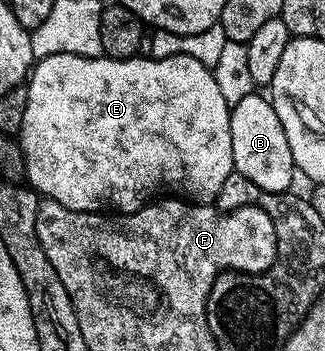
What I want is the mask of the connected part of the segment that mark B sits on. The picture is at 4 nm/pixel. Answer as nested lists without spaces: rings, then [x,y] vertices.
[[[253,92],[232,106],[229,117],[229,143],[232,165],[255,186],[270,193],[288,192],[297,170],[293,163],[289,141],[281,125],[278,108],[261,93]]]

